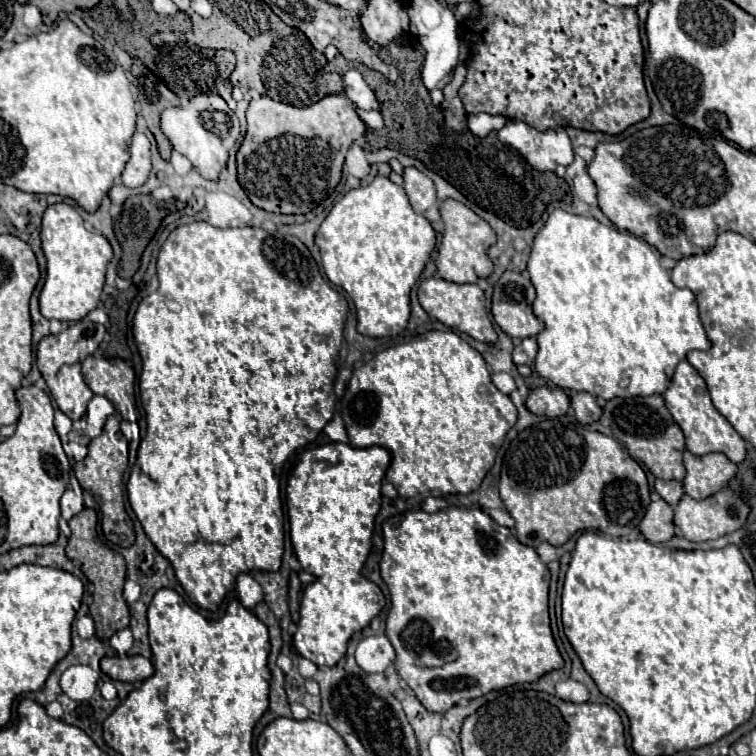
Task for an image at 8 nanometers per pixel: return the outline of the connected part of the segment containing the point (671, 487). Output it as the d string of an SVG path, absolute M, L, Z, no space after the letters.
M656 480L654 488L670 506L676 506L684 496L684 486L678 480Z

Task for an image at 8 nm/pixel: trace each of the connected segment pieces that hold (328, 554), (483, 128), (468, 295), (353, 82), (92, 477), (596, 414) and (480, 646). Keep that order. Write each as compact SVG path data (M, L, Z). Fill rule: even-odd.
M326 444L302 452L286 488L286 506L290 520L290 538L298 562L306 572L316 580L304 588L300 604L300 622L294 634L294 648L300 656L316 662L318 666L334 666L348 648L348 640L356 630L362 630L370 624L372 618L384 608L382 590L360 574L370 546L374 518L380 510L380 486L384 474L390 466L390 452L382 446L372 448L354 448L350 444Z
M476 114L468 116L468 128L476 136L488 136L492 130L500 130L508 120L504 116L492 116L492 114Z
M428 278L428 280L422 280L418 286L418 300L422 308L428 312L428 316L438 318L448 328L456 328L458 332L464 332L474 340L480 340L486 344L494 344L498 340L498 334L486 312L486 302L484 302L486 296L478 284L454 284L444 278Z
M348 70L344 76L344 94L356 104L360 110L380 110L380 102L376 100L372 88L364 82L358 70Z
M108 418L102 434L88 444L88 456L78 466L74 466L74 472L76 472L80 486L86 492L90 492L102 508L102 532L104 532L104 536L118 546L130 546L134 542L134 530L130 534L132 524L130 524L130 518L126 514L124 488L122 488L122 478L124 478L126 466L128 466L128 440L122 436L120 424L116 418Z
M572 392L570 402L572 402L572 408L576 412L576 420L584 426L596 422L602 414L602 408L596 404L596 398L590 396L588 392Z
M448 508L448 510L428 514L428 512L420 510L420 512L406 512L398 518L386 520L384 522L384 554L380 560L380 574L382 574L382 580L388 584L390 598L392 598L392 608L386 618L386 636L396 650L396 668L402 670L402 664L410 664L416 668L434 670L434 674L416 674L416 676L400 674L400 678L414 690L416 698L424 704L424 708L428 708L428 712L446 712L460 700L480 698L494 690L502 690L502 688L514 686L514 684L536 682L544 674L564 666L564 660L552 638L550 618L548 618L548 584L550 584L548 566L540 560L540 556L536 554L536 550L532 546L520 544L508 528L496 524L486 512L470 510L470 508Z

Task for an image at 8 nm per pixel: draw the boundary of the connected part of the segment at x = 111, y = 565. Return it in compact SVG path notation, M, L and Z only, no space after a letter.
M84 508L80 514L76 514L68 522L72 536L68 540L66 554L74 564L78 564L78 568L86 574L86 578L96 588L94 602L90 604L90 616L96 622L96 636L100 640L108 640L114 632L128 628L128 624L130 624L130 610L128 610L126 600L122 598L122 586L126 580L126 562L124 562L122 554L118 554L116 550L112 550L106 544L96 540L96 530L94 530L96 522L98 522L98 516L92 508Z

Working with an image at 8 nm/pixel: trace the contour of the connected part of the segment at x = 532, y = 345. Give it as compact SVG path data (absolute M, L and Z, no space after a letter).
M524 338L514 348L514 354L512 354L514 364L528 364L528 366L532 366L534 358L536 358L536 352L538 352L536 338Z

